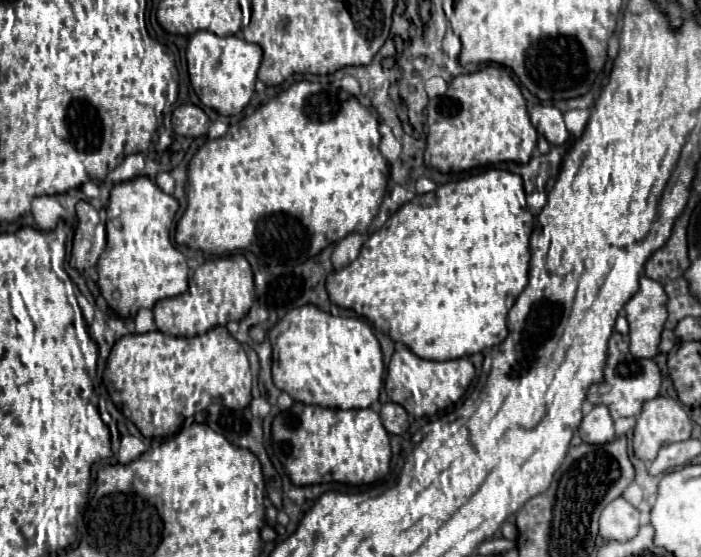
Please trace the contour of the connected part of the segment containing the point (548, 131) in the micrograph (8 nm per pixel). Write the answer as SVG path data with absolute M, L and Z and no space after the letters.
M534 105L530 111L530 119L540 135L544 135L552 145L564 145L570 137L562 111L552 105Z

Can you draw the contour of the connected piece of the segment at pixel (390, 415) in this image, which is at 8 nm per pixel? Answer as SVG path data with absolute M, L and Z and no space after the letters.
M384 403L380 409L380 417L382 417L382 423L384 423L388 433L402 435L404 431L408 431L408 413L402 405Z

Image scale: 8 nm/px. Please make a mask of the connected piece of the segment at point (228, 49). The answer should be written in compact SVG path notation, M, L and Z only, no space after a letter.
M198 31L188 41L186 49L190 83L203 105L222 115L238 115L254 95L256 73L262 61L262 49L240 37L218 37L210 31Z

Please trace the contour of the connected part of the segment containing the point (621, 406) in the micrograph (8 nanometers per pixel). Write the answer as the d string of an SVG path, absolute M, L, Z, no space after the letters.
M618 331L612 333L608 343L608 363L604 371L604 379L610 385L610 393L602 395L602 403L610 409L612 419L620 417L638 417L642 403L646 399L654 399L662 385L662 371L656 361L652 359L636 359L630 353L630 339L628 335L620 335Z

